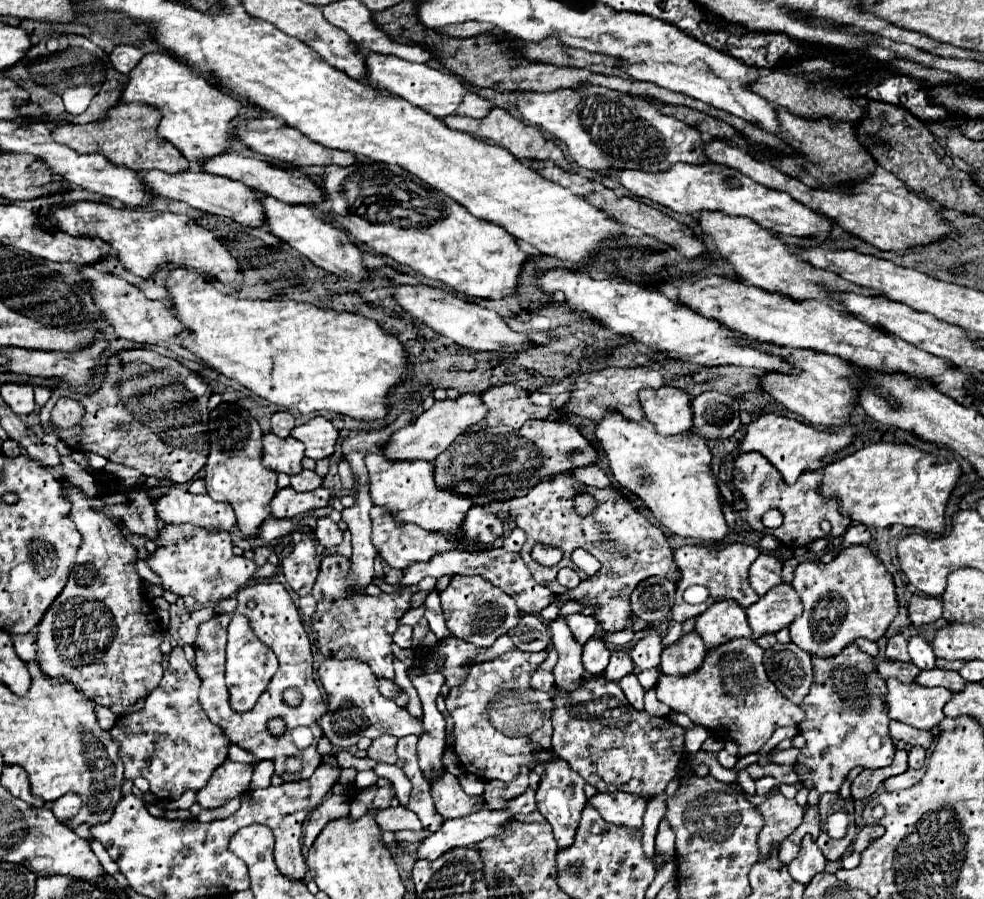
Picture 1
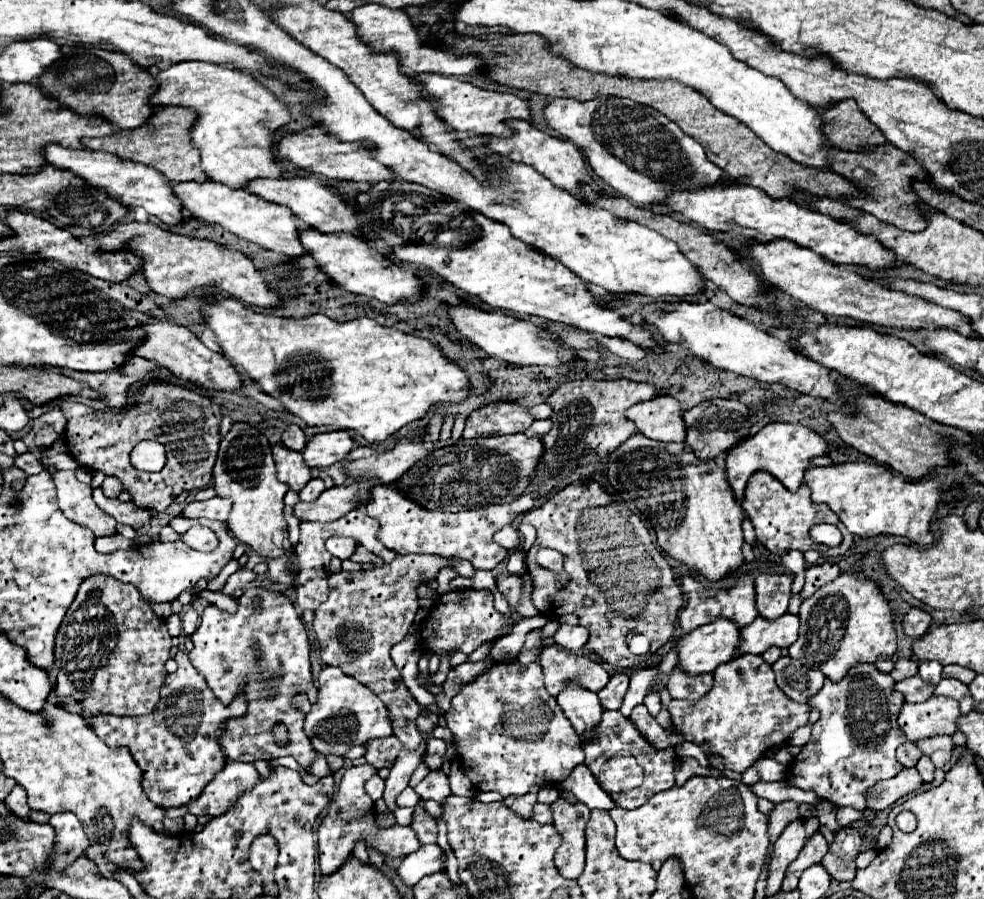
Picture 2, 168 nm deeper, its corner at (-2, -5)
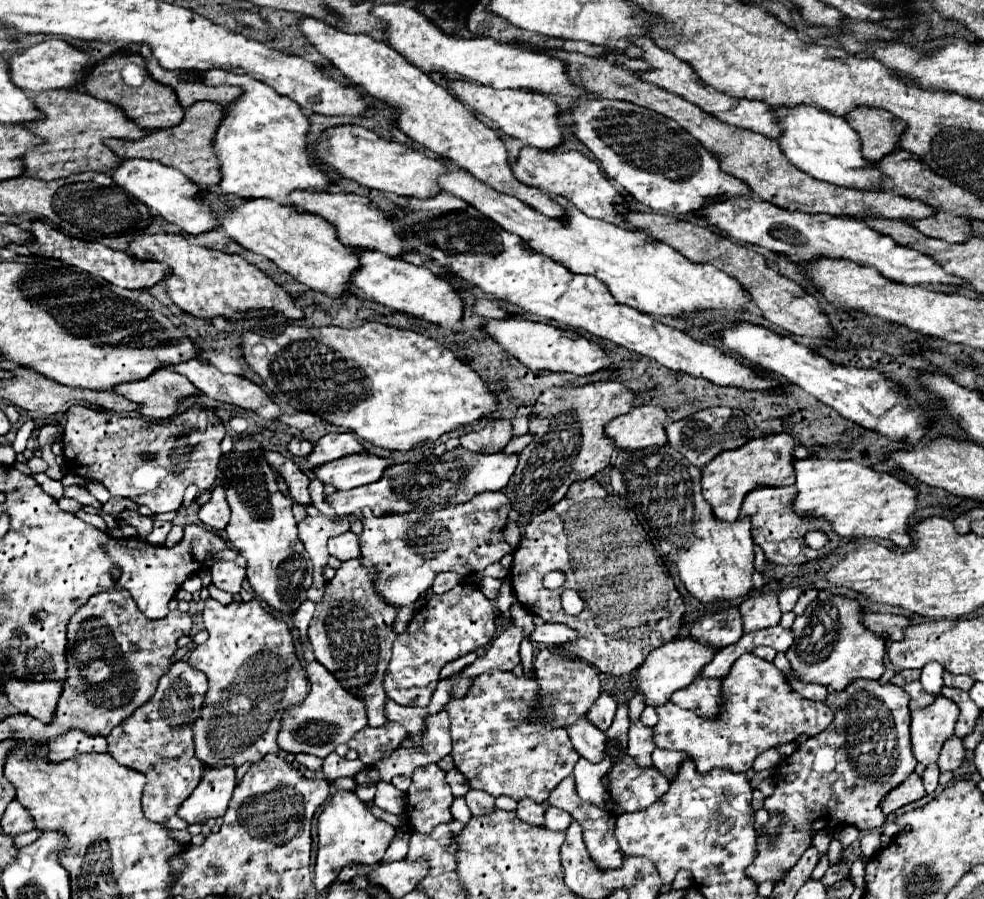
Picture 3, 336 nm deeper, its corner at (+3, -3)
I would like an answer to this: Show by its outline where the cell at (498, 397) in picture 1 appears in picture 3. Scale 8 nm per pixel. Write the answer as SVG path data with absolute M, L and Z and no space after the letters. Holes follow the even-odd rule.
M491 419L481 431L461 435L461 445L469 451L489 453L501 451L513 437L513 425L509 419Z

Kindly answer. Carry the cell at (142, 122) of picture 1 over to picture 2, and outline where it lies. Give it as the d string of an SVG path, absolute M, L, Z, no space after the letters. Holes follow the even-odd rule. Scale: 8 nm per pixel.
M160 107L148 121L146 125L132 129L132 131L118 131L116 135L110 137L100 137L100 139L84 139L82 143L92 149L92 151L108 151L124 159L140 161L144 165L150 165L154 169L160 169L164 177L168 177L172 183L184 183L184 181L198 181L204 183L208 175L200 167L200 151L194 147L190 129L196 121L194 109L184 109L184 107Z

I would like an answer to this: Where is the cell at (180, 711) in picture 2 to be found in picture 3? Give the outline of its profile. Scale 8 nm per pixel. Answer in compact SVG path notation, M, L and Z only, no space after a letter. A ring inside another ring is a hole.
M183 659L175 661L159 679L155 695L105 737L109 753L117 763L133 767L147 777L143 789L143 811L147 819L171 829L187 829L187 821L179 819L177 809L197 787L205 771L203 763L195 759L193 745L193 723L199 717L205 693L207 677L203 671Z

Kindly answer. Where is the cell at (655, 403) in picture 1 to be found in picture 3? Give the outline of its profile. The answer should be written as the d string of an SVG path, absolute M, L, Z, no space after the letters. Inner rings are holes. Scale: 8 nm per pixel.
M639 405L625 415L611 419L605 425L605 433L615 439L621 449L641 449L651 445L665 445L667 413L655 405Z

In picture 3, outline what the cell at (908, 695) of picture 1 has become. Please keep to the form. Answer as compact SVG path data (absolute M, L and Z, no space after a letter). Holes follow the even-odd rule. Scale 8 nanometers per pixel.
M939 695L929 707L911 711L911 749L921 765L937 761L941 745L953 735L959 707Z

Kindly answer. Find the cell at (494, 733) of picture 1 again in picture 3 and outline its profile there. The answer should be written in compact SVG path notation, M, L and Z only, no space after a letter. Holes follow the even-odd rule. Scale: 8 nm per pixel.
M491 671L473 679L467 695L463 699L451 699L447 703L447 713L451 719L451 739L453 751L451 757L455 767L467 777L471 789L487 791L493 797L509 795L515 801L521 797L531 797L537 803L547 801L549 793L573 773L573 765L577 763L577 751L571 747L567 731L563 727L553 727L547 719L535 715L531 703L537 699L537 691L529 693L529 687L537 685L535 675L517 677L511 671Z

